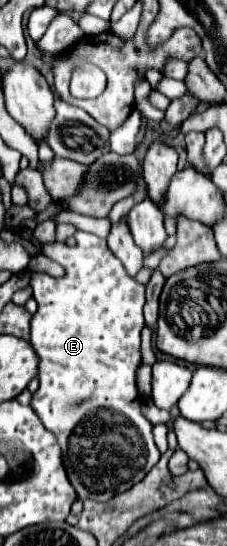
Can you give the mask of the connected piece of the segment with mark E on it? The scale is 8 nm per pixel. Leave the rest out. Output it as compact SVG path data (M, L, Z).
M75 232L75 240L77 243L74 246L68 246L58 242L48 243L42 245L42 253L53 261L57 261L65 268L65 276L63 278L51 278L49 274L41 274L41 272L35 272L33 278L31 278L31 288L33 288L33 298L37 300L39 308L31 320L31 344L35 348L35 352L39 354L41 362L39 362L39 390L33 394L33 400L31 400L31 408L37 412L37 416L41 418L43 426L47 430L51 430L61 446L61 452L63 452L63 464L65 464L65 470L67 470L67 476L69 476L69 482L71 486L75 488L77 496L81 500L97 500L97 502L109 502L113 496L133 488L137 482L141 482L147 472L159 462L159 450L153 442L153 434L151 434L151 422L143 416L141 408L139 408L139 392L137 392L137 386L135 386L135 374L137 374L137 368L141 366L141 330L145 328L145 322L143 322L143 304L145 304L145 286L135 282L133 278L129 278L123 270L123 266L119 264L119 260L111 254L107 242L103 238L97 238L93 234L87 234L87 232Z

